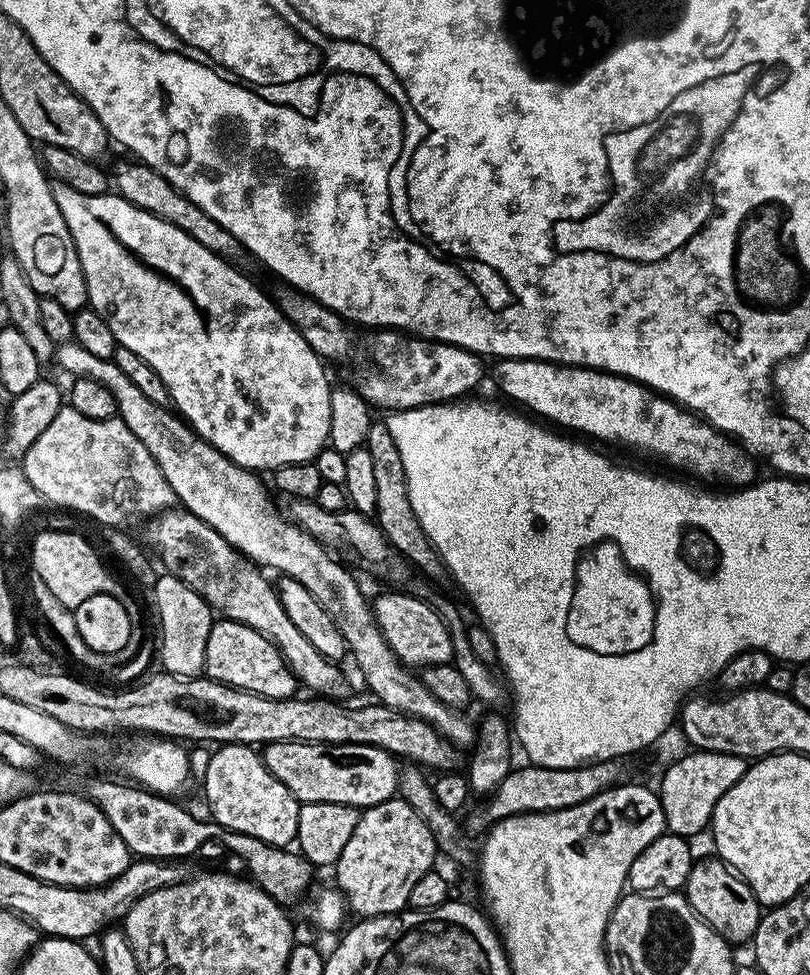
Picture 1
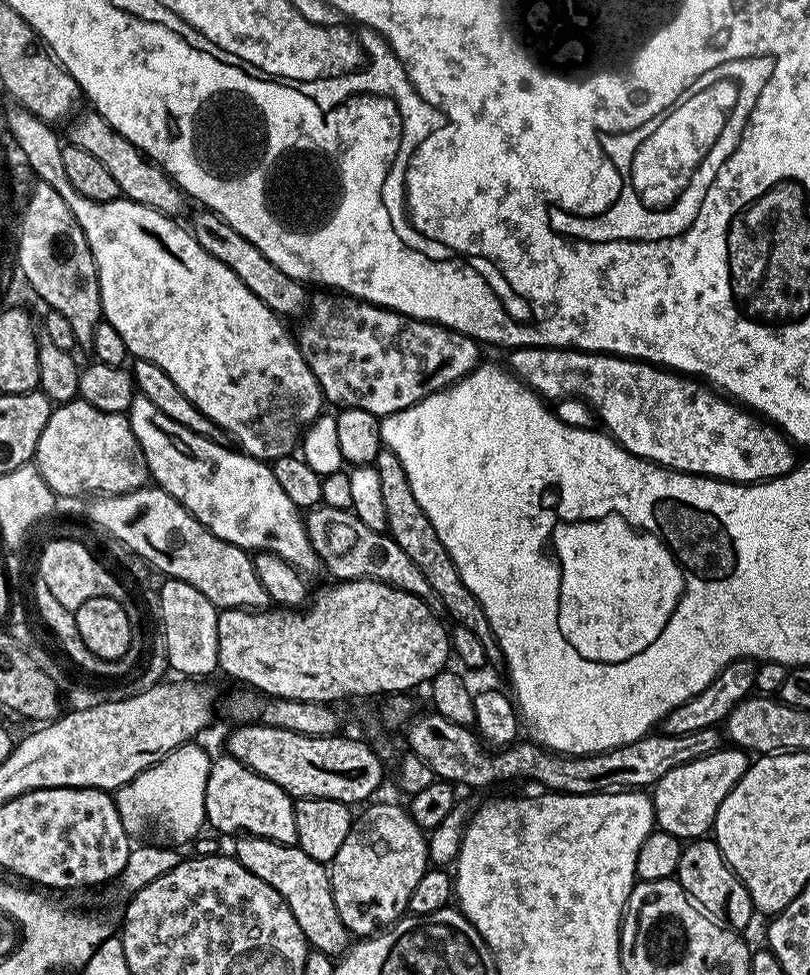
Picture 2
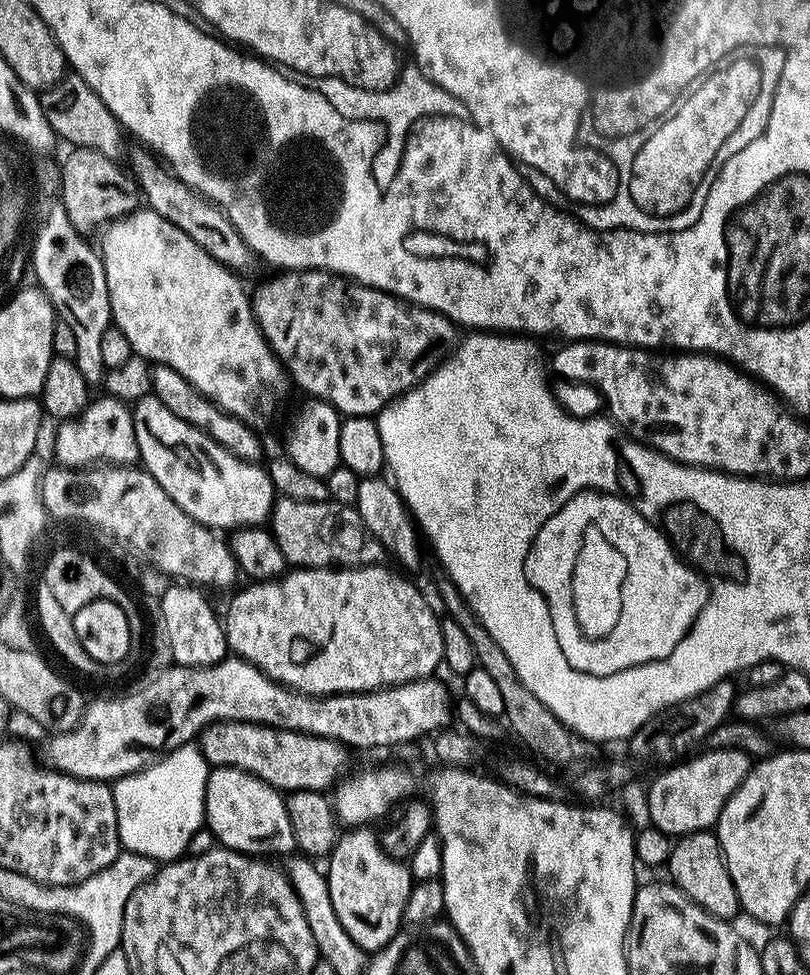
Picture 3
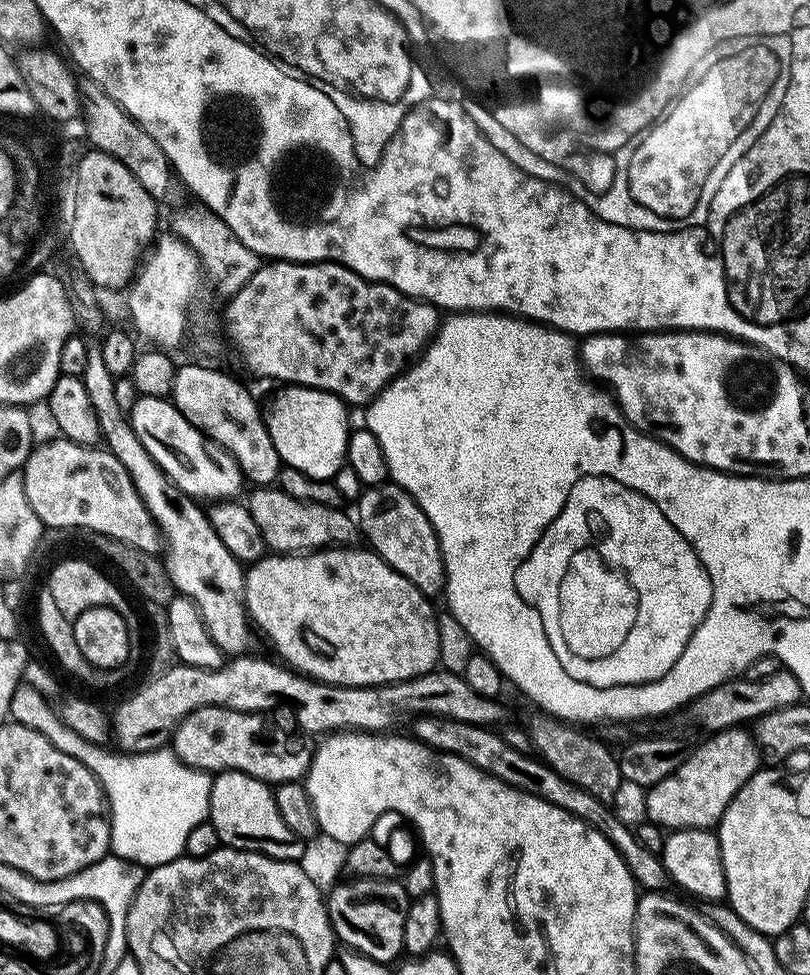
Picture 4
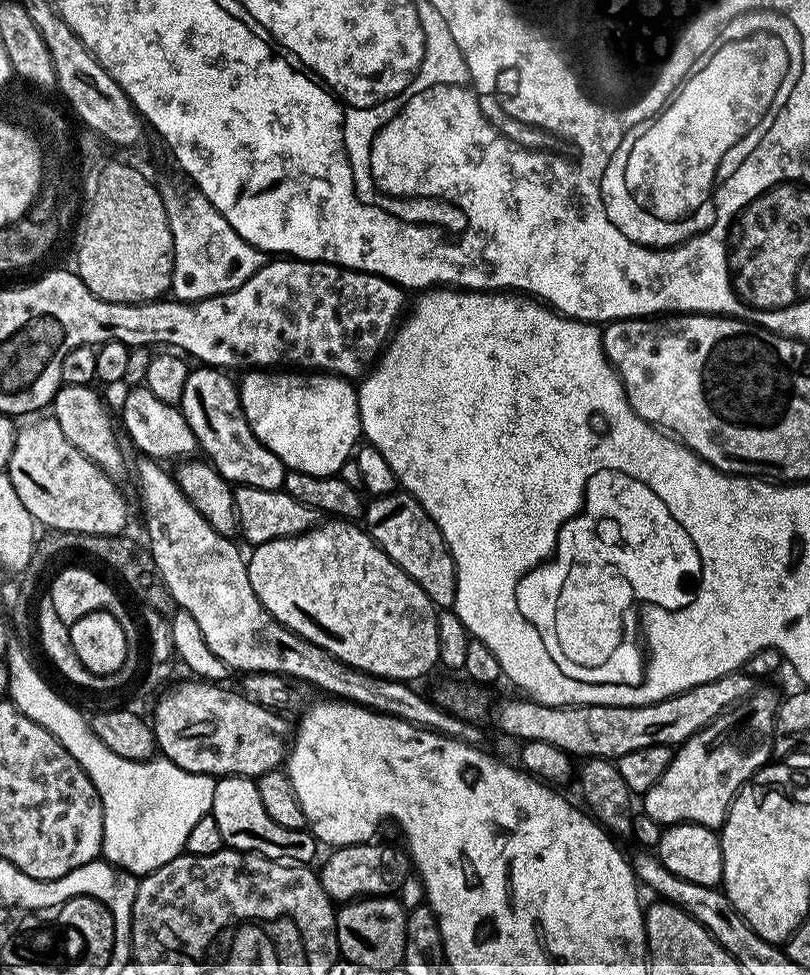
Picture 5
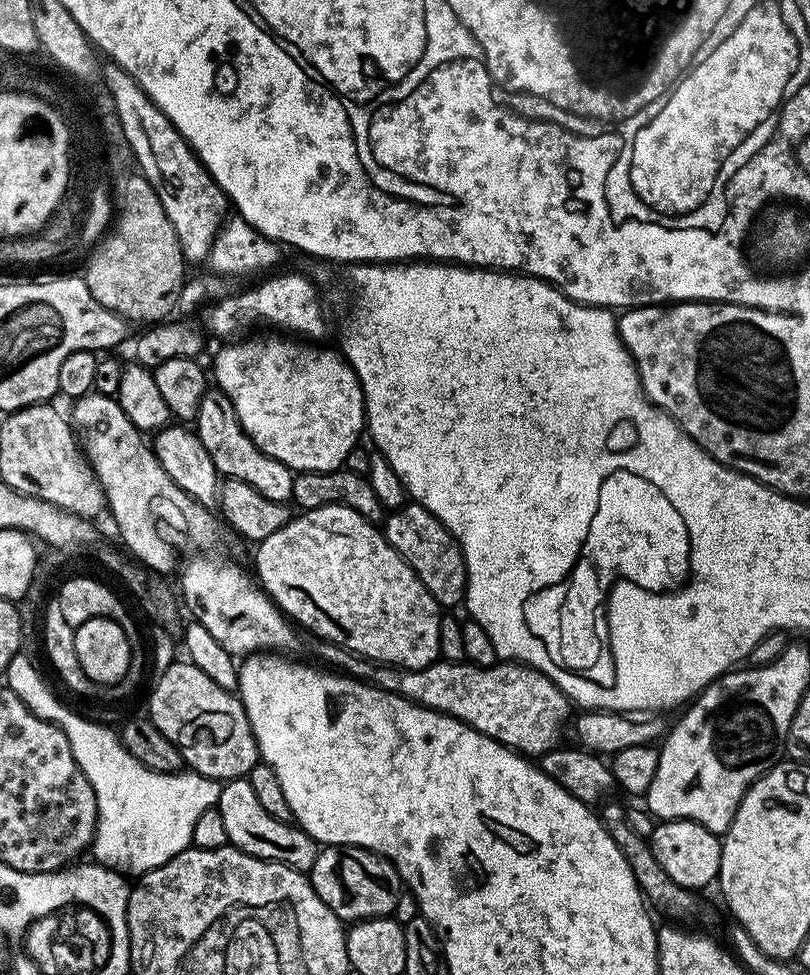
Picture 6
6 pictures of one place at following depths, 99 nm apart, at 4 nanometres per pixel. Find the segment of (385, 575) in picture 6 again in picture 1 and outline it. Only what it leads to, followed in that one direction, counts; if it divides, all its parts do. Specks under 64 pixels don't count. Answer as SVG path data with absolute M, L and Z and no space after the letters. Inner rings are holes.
M384 592L371 605L390 650L394 650L396 657L405 666L449 663L452 659L452 639L442 618L438 618L438 614L426 601L404 592ZM217 619L210 630L210 638L206 638L206 658L204 659L203 675L210 680L217 680L231 688L241 688L271 700L287 700L297 695L298 681L295 674L288 668L283 654L276 648L273 641L262 635L258 630L240 621Z

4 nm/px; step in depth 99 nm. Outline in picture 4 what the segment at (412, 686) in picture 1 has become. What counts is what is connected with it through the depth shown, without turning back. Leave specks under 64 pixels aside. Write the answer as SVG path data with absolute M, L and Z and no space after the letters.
M140 396L130 413L132 429L138 434L138 442L146 446L146 454L154 458L154 462L167 476L179 486L182 491L191 496L197 502L219 502L239 497L240 487L246 484L240 467L234 462L234 458L224 448L220 448L213 440L203 436L187 418L181 414L172 403L171 399L162 396Z

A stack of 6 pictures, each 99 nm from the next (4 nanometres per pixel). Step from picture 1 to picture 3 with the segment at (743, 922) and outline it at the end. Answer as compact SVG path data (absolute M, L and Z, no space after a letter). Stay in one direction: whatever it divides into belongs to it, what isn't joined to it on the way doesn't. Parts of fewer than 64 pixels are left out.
M715 831L692 832L689 836L679 837L673 843L666 872L672 875L669 876L671 883L683 890L689 900L693 900L699 908L706 910L711 916L716 916L719 920L731 921L733 919L732 915L741 911L740 899L734 890L734 882L730 878L730 870L724 861L724 852L720 848L720 840L716 837Z

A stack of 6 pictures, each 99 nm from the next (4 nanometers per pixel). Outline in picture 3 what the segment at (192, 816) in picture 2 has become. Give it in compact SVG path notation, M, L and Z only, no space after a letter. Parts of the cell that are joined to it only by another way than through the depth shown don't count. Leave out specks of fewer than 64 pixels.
M191 743L167 752L150 767L115 781L111 789L118 814L121 849L157 862L181 859L195 832L205 823L204 795L209 771L208 759Z

